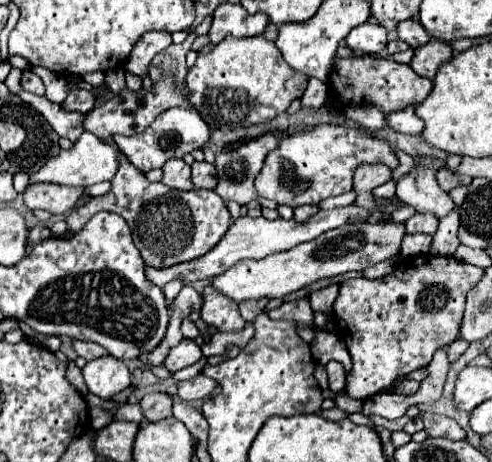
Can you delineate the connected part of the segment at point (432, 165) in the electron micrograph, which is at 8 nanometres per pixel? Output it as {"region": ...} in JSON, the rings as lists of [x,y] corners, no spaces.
{"region":[[[415,156],[415,168],[397,180],[397,198],[417,212],[431,212],[437,218],[447,216],[453,210],[453,200],[435,180],[435,174],[443,166],[447,164],[441,158]]]}

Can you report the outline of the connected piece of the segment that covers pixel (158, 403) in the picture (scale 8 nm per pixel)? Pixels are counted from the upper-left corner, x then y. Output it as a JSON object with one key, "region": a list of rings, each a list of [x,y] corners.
{"region":[[[151,392],[151,394],[145,394],[145,398],[139,402],[139,406],[141,406],[147,422],[159,422],[159,420],[171,416],[173,400],[165,392]]]}

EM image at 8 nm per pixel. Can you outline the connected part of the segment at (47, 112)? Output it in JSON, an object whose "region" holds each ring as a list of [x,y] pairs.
{"region":[[[15,68],[11,70],[11,74],[9,74],[9,78],[5,80],[5,84],[7,84],[7,88],[9,88],[11,92],[19,94],[23,102],[27,102],[29,106],[33,106],[33,108],[53,126],[53,130],[55,130],[59,136],[69,138],[71,142],[75,142],[75,140],[85,132],[85,128],[83,128],[83,118],[85,118],[85,114],[81,114],[81,112],[69,112],[69,110],[65,110],[61,104],[53,104],[53,102],[49,102],[49,100],[43,98],[43,96],[35,96],[35,94],[29,94],[29,92],[25,92],[25,90],[19,90],[19,88],[17,88],[17,70],[15,70]]]}

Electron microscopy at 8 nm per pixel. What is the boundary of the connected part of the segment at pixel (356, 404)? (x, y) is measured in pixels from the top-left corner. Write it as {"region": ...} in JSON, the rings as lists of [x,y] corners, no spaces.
{"region":[[[339,392],[335,398],[335,404],[337,404],[337,408],[341,408],[345,412],[359,412],[363,406],[363,400],[353,400],[345,392]]]}

